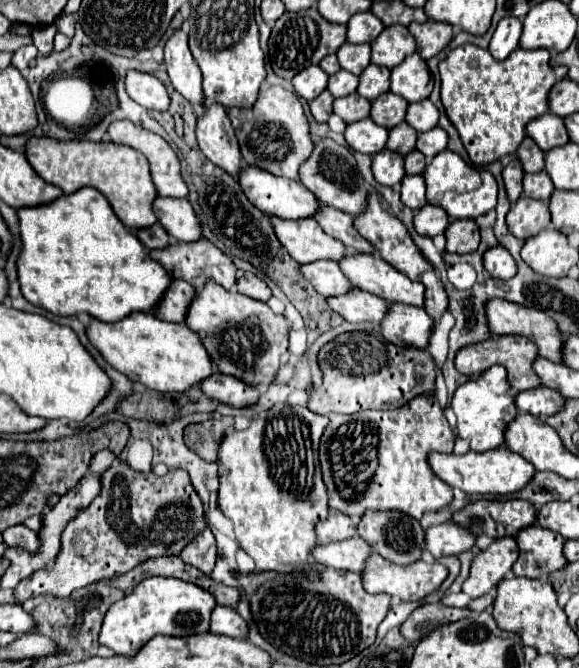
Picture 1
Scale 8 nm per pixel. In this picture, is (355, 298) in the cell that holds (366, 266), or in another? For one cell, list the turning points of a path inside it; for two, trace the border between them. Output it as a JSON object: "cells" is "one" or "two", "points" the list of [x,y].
{"cells":"two","points":[[355,286],[364,291],[369,291],[388,302]]}

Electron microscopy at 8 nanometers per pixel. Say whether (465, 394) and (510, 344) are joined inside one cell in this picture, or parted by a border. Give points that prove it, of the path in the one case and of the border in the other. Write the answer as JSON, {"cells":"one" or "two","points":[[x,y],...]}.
{"cells":"two","points":[[469,378],[478,378],[488,367],[501,365],[505,367],[509,386],[515,393]]}

